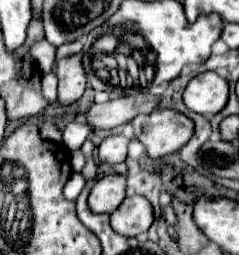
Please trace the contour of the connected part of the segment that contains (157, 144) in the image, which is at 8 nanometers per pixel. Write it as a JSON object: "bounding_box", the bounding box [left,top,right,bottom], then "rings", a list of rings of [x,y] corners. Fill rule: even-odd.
{"bounding_box":[132,109,194,159],"rings":[[[156,109],[148,115],[138,115],[132,125],[136,139],[144,143],[152,159],[178,151],[194,135],[194,121],[172,109]]]}

